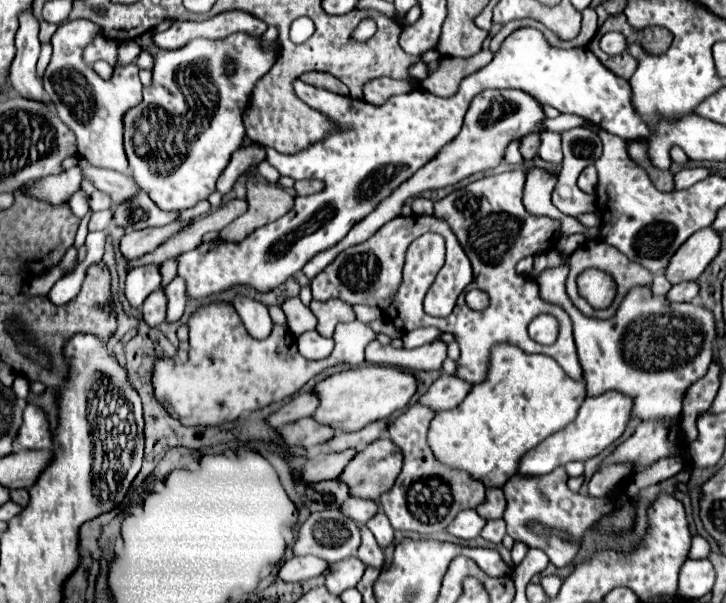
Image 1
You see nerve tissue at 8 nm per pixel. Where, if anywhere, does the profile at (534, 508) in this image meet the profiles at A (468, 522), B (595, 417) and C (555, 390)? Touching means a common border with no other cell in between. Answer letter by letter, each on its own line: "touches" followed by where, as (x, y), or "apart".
A: apart
B: touches (541, 473)
C: touches (510, 478)

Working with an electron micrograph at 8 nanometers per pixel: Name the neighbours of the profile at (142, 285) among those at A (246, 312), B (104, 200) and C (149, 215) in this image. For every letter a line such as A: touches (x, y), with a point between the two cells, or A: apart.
A: apart
B: apart
C: apart

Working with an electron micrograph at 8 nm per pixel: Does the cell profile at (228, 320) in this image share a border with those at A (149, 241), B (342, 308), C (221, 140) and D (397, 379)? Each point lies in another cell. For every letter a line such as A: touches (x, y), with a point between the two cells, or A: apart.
A: apart
B: touches (342, 323)
C: apart
D: touches (353, 366)

